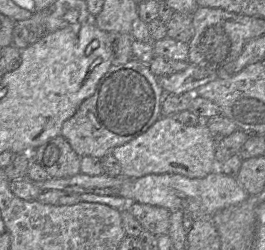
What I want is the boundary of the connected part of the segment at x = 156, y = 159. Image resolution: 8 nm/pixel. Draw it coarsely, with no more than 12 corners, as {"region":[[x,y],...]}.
{"region":[[161,116],[113,149],[121,175],[203,178],[217,169],[206,125]]}

